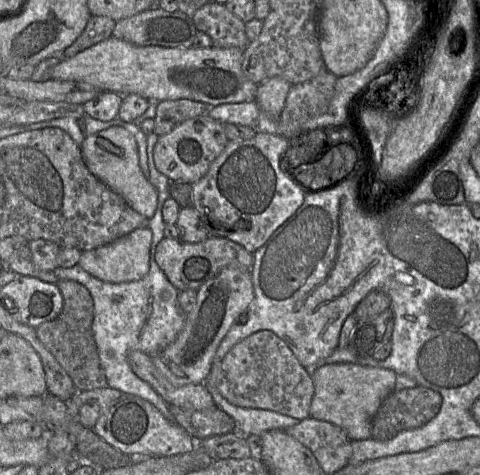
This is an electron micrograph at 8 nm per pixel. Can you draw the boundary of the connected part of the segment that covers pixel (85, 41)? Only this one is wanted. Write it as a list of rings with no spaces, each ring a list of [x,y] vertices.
[[[91,16],[81,35],[66,49],[61,57],[70,58],[83,50],[112,37],[116,22],[107,16]]]

